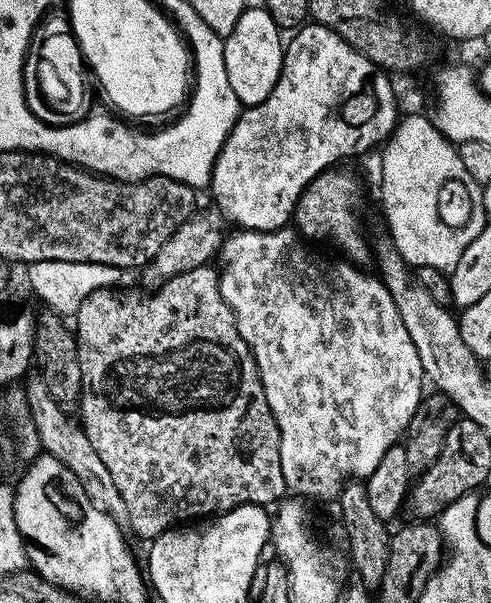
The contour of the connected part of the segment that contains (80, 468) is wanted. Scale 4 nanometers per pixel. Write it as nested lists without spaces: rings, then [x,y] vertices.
[[[27,377],[24,389],[28,408],[32,412],[32,418],[36,420],[36,430],[40,432],[43,451],[51,454],[56,460],[60,460],[60,464],[64,464],[77,476],[84,484],[84,492],[90,497],[90,502],[96,504],[96,508],[100,508],[106,514],[111,514],[115,522],[125,523],[127,517],[124,500],[120,500],[120,492],[116,492],[116,484],[112,484],[112,476],[108,473],[108,468],[104,468],[104,460],[96,456],[96,448],[92,448],[85,432],[69,413],[62,411],[60,405],[56,404],[51,393],[46,389],[42,377]]]

